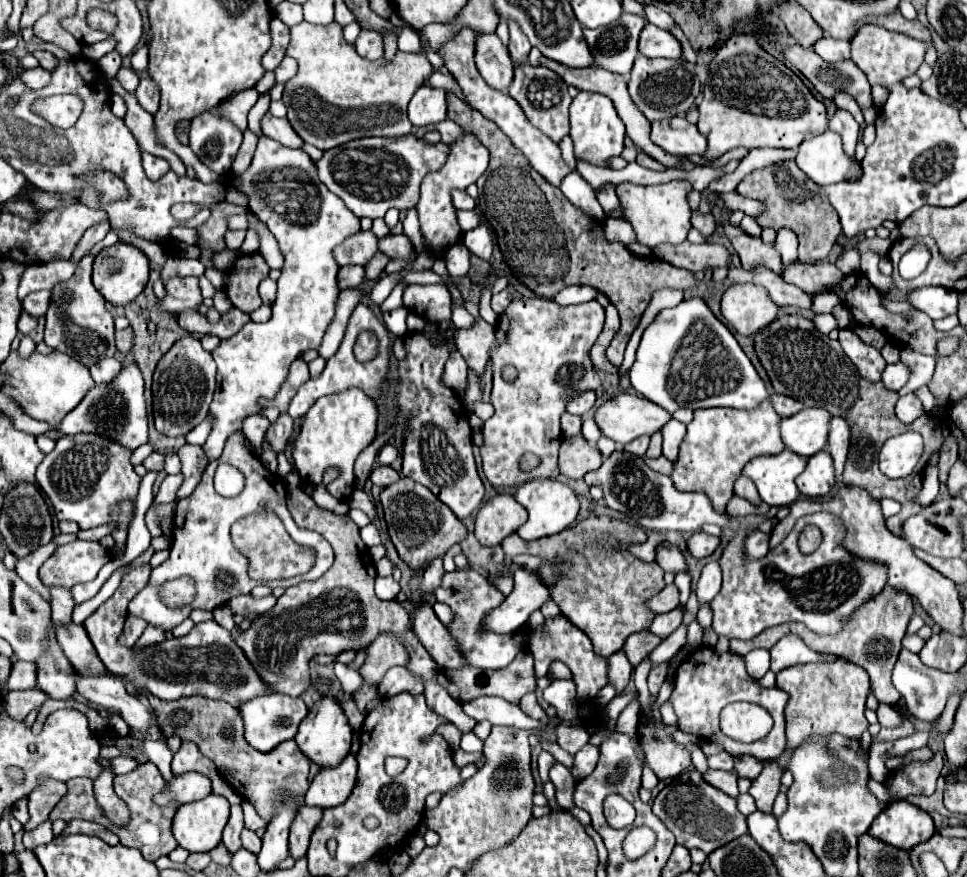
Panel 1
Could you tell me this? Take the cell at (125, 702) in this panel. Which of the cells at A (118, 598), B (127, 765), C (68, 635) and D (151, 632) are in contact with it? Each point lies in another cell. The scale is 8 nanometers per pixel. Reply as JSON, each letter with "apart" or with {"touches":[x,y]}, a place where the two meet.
{"A":{"touches":[116,676]},"B":"apart","C":{"touches":[89,674]},"D":"apart"}

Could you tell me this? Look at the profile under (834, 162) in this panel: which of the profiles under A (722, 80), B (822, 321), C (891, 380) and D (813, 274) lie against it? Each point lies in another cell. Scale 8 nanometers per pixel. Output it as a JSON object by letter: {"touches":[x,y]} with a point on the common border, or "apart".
{"A":{"touches":[811,135]},"B":"apart","C":"apart","D":"apart"}

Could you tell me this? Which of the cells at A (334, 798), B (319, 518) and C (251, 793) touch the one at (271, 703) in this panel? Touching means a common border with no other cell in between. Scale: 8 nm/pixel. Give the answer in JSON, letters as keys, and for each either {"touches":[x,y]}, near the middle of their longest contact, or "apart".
{"A":"apart","B":{"touches":[285,693]},"C":{"touches":[252,744]}}

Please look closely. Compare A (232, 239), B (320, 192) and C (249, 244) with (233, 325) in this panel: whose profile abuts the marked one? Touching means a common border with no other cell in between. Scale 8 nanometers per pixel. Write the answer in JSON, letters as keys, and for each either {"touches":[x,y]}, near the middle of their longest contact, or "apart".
{"A":"apart","B":{"touches":[237,332]},"C":"apart"}

